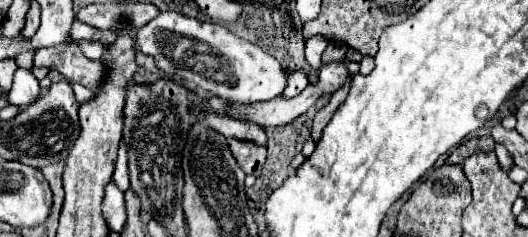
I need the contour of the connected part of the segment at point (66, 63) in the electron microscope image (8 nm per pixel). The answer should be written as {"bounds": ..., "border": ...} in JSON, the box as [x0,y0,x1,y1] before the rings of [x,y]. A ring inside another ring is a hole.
{"bounds":[35,41,109,93],"border":[[[75,41],[53,45],[35,51],[35,67],[51,67],[63,73],[69,83],[81,83],[93,93],[99,91],[101,81],[105,81],[109,73],[109,65],[105,59],[91,61],[83,55]]]}

